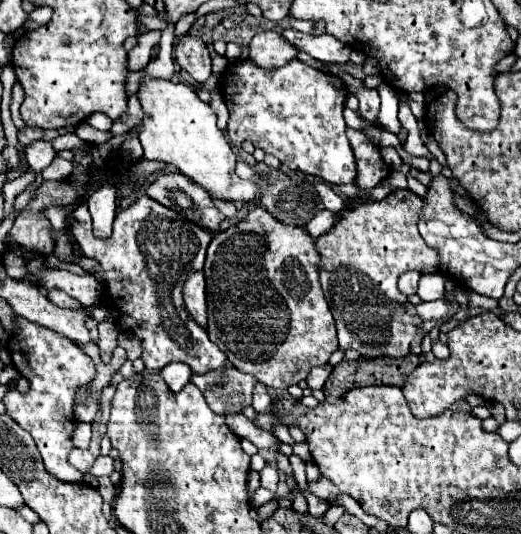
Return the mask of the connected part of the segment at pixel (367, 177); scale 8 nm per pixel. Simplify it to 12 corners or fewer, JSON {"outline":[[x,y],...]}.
{"outline":[[349,128],[357,186],[369,190],[391,174],[379,148]]}

